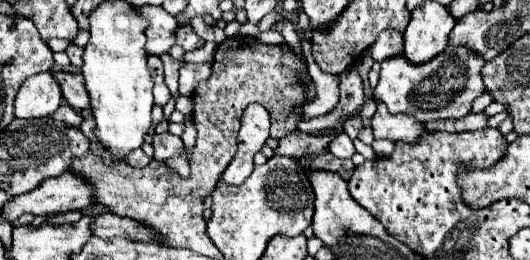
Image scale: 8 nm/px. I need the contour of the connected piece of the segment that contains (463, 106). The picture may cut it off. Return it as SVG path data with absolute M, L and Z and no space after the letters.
M448 45L440 55L422 65L414 65L402 53L382 61L380 81L372 93L386 103L392 113L406 113L418 121L458 119L472 109L472 101L486 89L480 77L486 59L466 45Z

